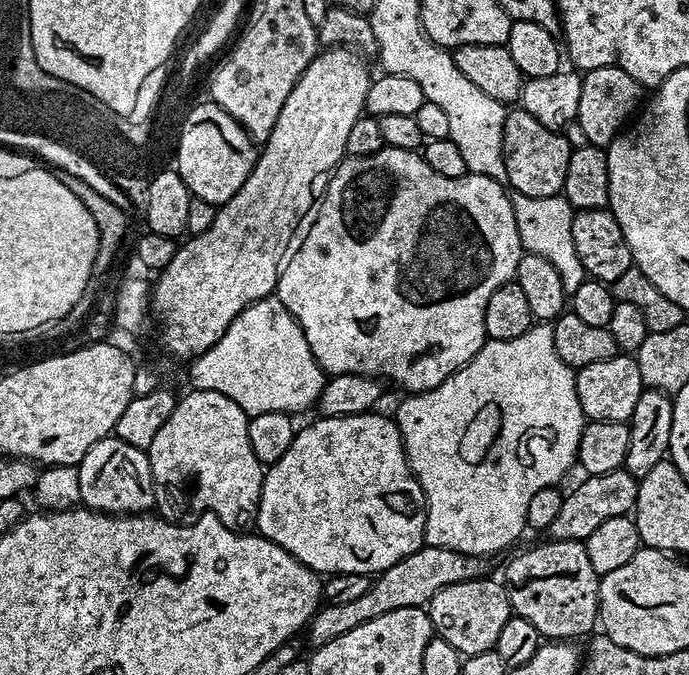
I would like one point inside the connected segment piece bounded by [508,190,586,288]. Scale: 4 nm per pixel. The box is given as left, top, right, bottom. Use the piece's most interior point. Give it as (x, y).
(544, 223)

